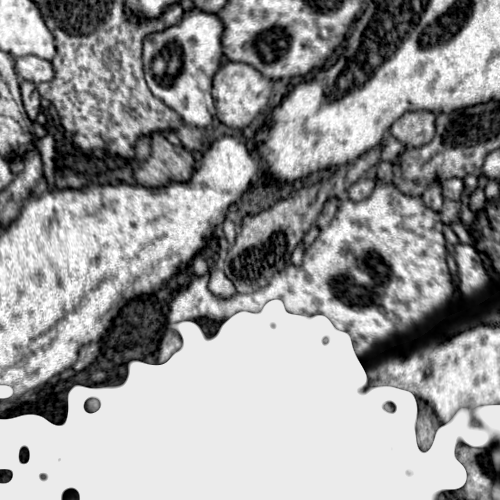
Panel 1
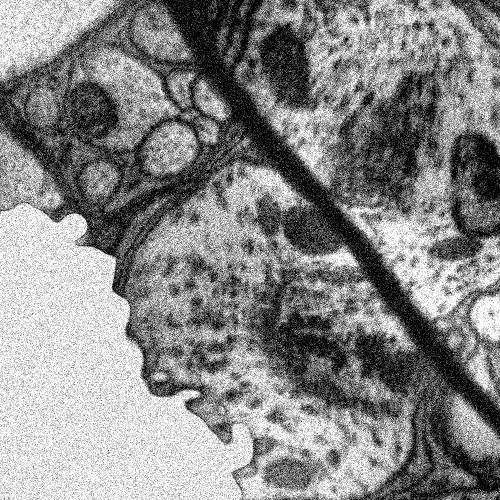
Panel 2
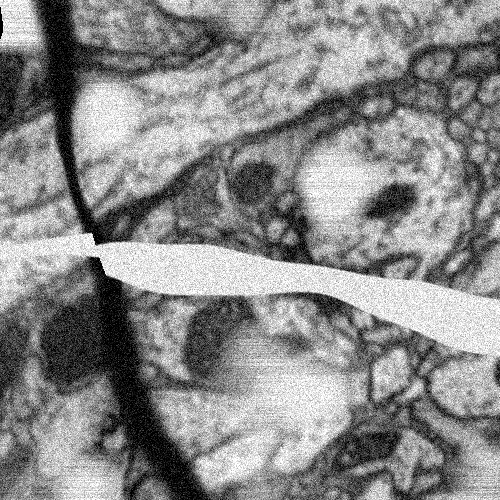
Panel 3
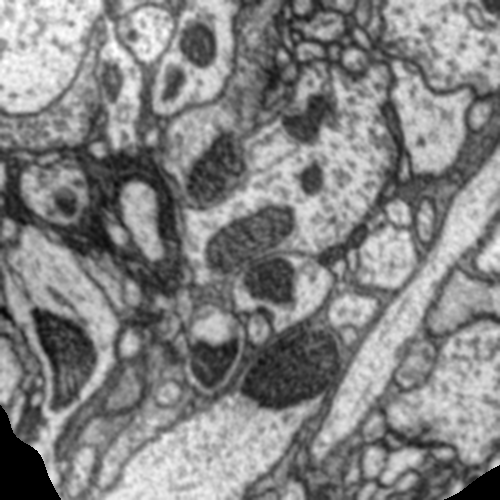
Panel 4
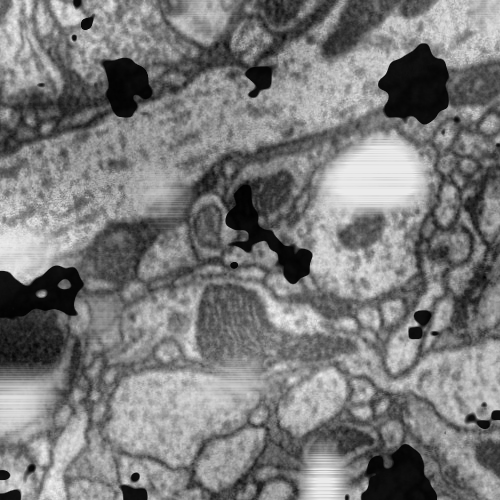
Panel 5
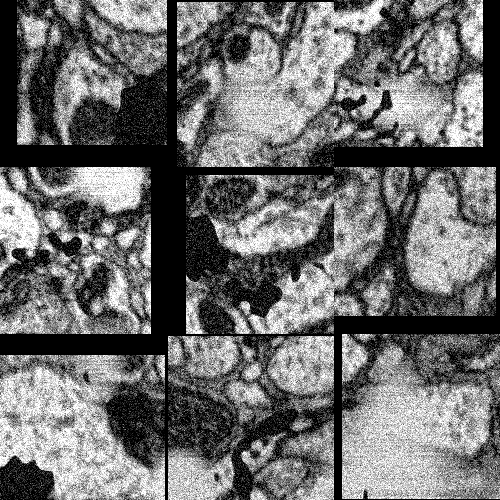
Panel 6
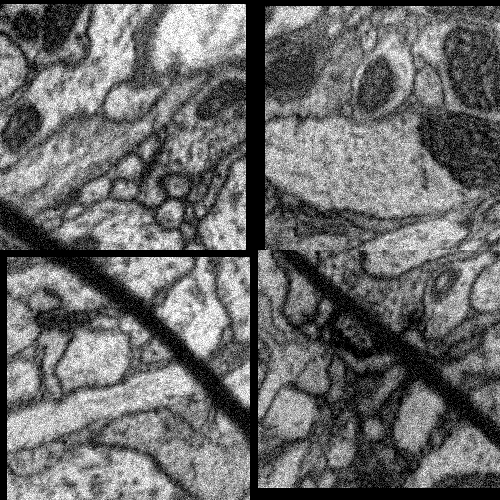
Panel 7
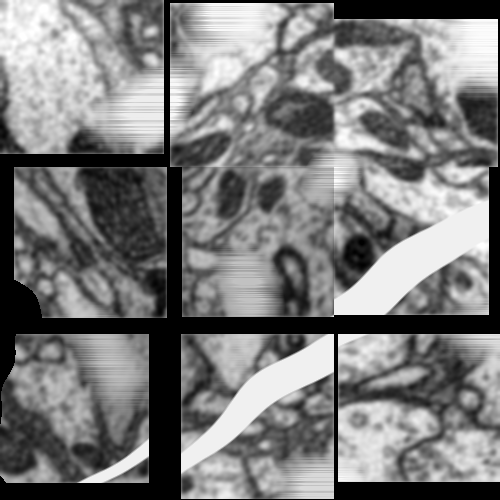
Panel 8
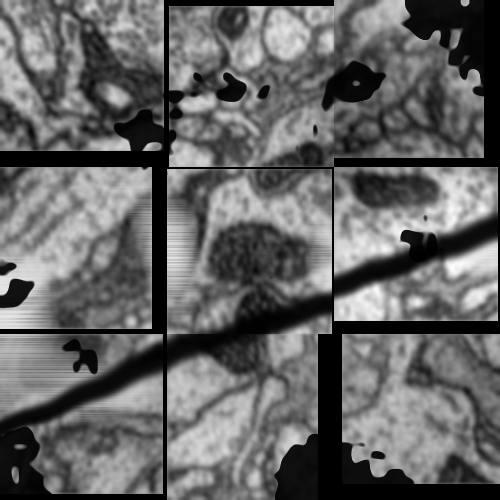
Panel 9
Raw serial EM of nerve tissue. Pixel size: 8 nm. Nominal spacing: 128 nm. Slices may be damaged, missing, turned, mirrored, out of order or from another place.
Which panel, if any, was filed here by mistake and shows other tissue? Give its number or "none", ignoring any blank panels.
2

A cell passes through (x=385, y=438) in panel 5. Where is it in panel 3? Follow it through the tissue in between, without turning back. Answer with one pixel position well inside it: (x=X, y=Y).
(x=403, y=418)

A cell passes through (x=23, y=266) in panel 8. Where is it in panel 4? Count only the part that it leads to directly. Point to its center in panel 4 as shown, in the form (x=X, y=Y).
(x=374, y=462)

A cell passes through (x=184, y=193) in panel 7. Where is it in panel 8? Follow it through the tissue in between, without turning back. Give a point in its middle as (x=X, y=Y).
(x=469, y=287)

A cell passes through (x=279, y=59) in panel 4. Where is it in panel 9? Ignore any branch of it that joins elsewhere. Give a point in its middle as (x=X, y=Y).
(x=397, y=119)

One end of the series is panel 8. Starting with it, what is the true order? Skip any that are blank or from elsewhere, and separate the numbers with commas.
8, 6, 4, 7, 9, 1, 5, 3

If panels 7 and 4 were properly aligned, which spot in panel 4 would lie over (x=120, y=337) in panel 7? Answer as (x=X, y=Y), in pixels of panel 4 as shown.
(x=396, y=228)

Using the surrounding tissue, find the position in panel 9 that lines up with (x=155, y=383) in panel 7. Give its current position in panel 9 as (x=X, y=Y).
(x=420, y=313)

